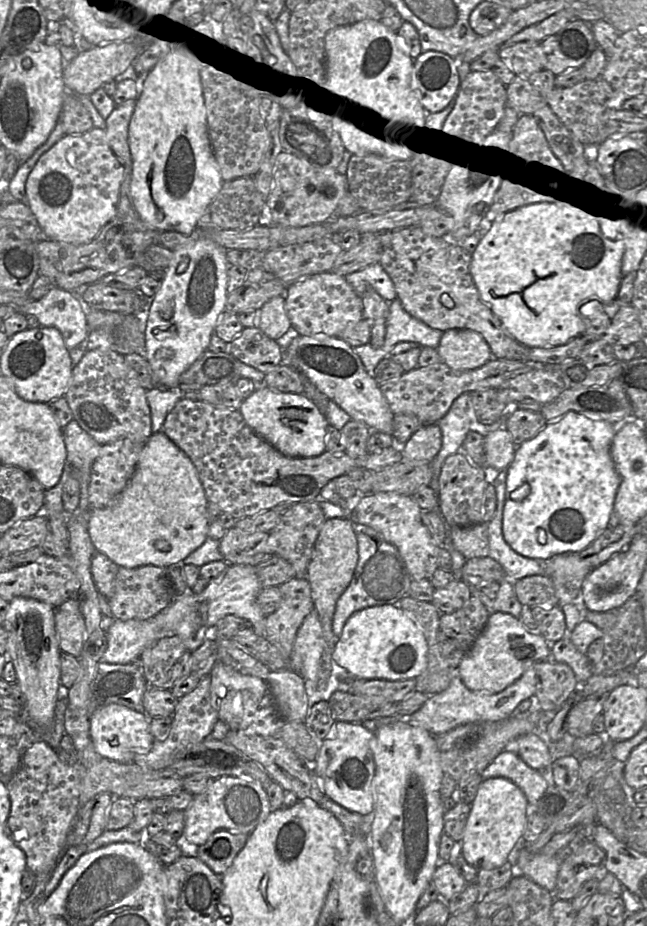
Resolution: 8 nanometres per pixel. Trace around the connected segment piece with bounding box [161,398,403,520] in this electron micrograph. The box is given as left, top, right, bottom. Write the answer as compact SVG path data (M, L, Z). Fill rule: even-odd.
M180 399L168 413L161 431L193 462L208 503L218 505L234 519L254 516L280 503L302 503L320 499L321 489L353 468L372 472L403 461L402 450L394 445L378 454L351 458L345 452L323 452L317 457L287 457L257 435L238 410L216 407L207 402Z

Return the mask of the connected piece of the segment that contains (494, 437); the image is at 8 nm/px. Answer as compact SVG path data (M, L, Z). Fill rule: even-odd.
M506 418L504 419L503 428L490 431L484 437L485 465L495 468L496 470L504 470L509 467L515 457L517 448L511 434L506 429L505 420Z

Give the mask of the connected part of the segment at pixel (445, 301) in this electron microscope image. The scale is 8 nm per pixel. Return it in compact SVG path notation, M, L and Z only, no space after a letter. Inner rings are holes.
M418 225L376 233L381 233L379 263L391 278L397 298L410 315L442 332L459 329L478 332L488 343L493 358L528 359L528 348L512 337L481 299L470 272L471 254L456 244L451 235L433 237Z

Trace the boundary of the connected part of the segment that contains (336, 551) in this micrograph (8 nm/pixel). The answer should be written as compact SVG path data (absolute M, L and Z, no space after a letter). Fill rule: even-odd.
M326 519L315 542L311 561L308 565L306 579L311 586L314 609L321 621L325 648L320 658L316 676L315 691L323 692L332 673L332 652L337 643L337 637L332 631L333 616L340 596L348 587L358 562L357 537L350 519Z

